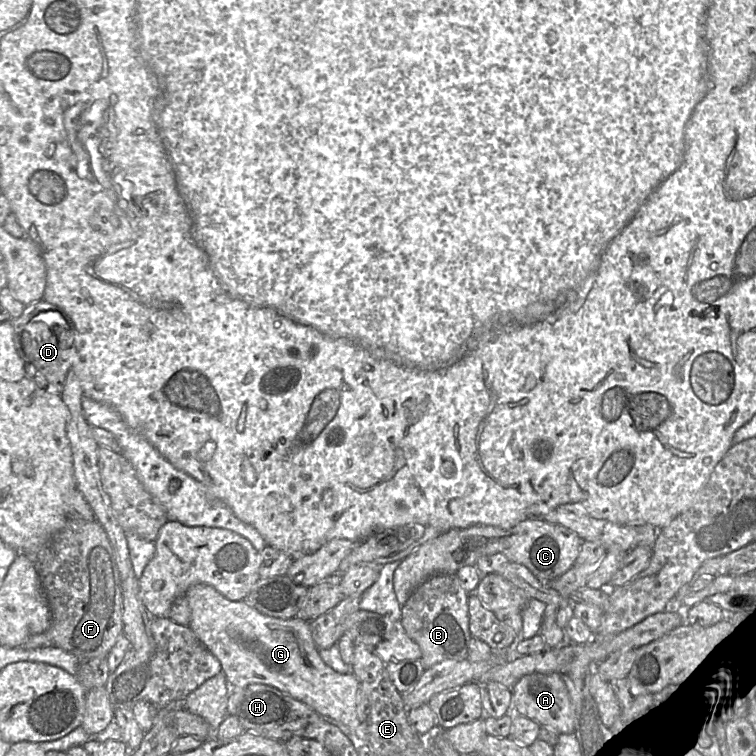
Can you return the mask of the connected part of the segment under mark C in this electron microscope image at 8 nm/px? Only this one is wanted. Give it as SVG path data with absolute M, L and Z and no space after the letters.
M535 518L526 519L509 530L493 526L453 529L427 541L400 562L394 572L394 592L403 606L414 590L430 577L456 575L462 567L476 567L482 556L495 554L502 554L509 562L526 567L540 582L551 583L574 566L582 543L569 529Z

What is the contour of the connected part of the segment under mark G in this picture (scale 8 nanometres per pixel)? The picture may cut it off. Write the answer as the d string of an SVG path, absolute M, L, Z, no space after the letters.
M207 584L192 585L184 596L191 610L189 628L219 660L230 688L249 684L274 687L334 721L347 737L363 744L365 722L360 722L356 711L359 682L351 672L338 673L323 662L312 638L309 621L264 615L244 601L225 598Z

